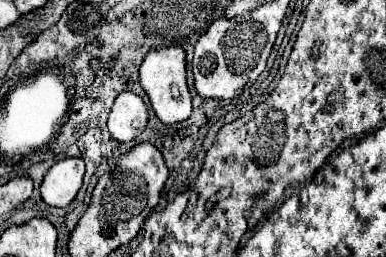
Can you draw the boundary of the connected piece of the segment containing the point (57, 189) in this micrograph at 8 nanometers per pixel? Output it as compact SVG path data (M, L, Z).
M67 158L53 164L41 184L43 202L57 208L69 206L83 184L83 174L85 162L81 158Z

